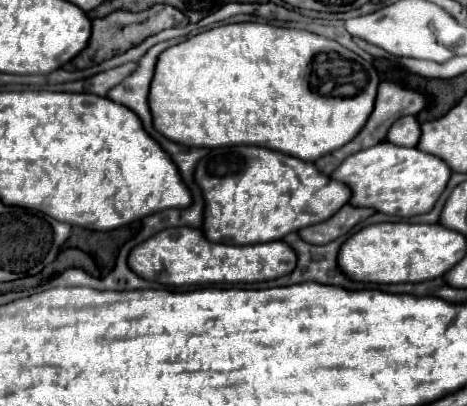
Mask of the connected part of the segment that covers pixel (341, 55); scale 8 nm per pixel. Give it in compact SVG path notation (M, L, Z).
M235 23L235 25L221 25L209 31L203 31L183 43L177 43L163 51L159 55L155 75L151 81L151 91L149 91L149 107L151 115L155 121L155 129L165 135L173 143L183 143L187 147L233 147L233 145L259 145L259 147L269 147L271 151L279 151L291 157L297 157L301 161L315 161L345 143L349 143L361 129L363 123L369 119L377 95L377 71L373 69L371 63L355 55L353 51L345 49L337 41L325 39L321 35L309 33L309 31L299 31L299 29L283 29L283 27L271 27L271 25L261 25L261 23Z

